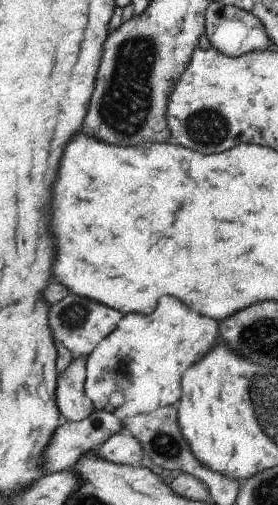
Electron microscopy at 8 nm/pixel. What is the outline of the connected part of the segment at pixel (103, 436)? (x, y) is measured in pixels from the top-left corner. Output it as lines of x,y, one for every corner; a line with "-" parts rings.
94,411
85,420
71,421
63,426
59,426
59,430
55,432
55,440
51,440
51,448
47,448
47,458
43,458
45,460
45,475
72,468
79,462
79,458
83,454
87,454
93,448
98,448
111,436
124,429
123,419
115,417
115,414
110,414
106,411

